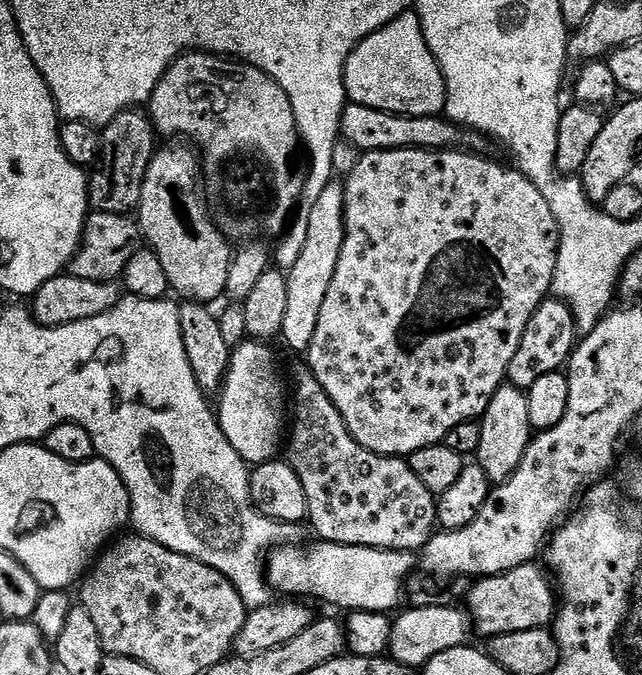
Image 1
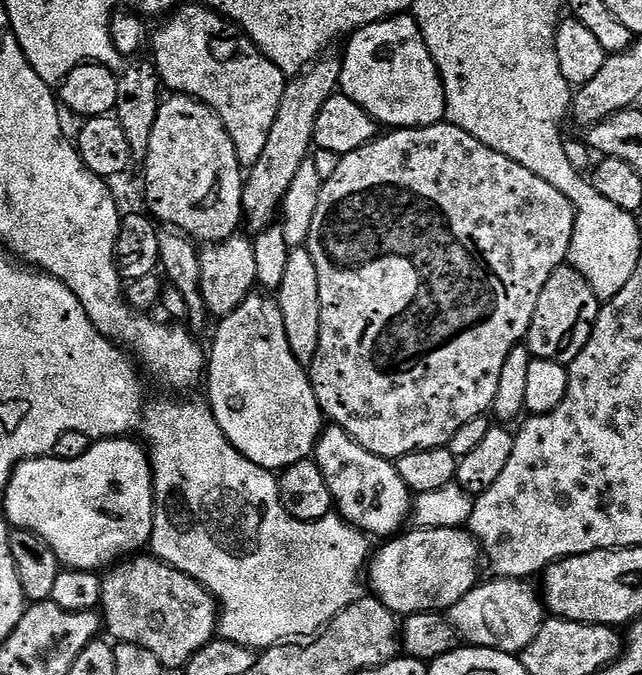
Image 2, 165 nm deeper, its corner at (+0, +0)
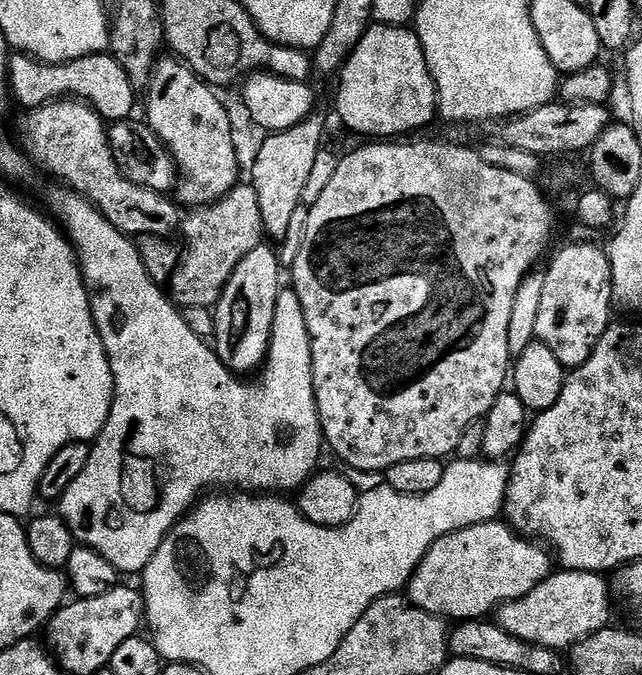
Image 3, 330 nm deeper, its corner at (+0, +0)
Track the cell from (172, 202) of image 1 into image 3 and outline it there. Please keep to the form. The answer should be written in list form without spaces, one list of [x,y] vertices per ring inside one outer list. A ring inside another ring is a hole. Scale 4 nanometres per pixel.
[[[171,59],[157,60],[156,67],[152,69],[152,78],[146,89],[146,123],[166,145],[176,164],[178,179],[174,189],[175,199],[181,205],[189,204],[187,207],[195,210],[221,200],[231,188],[236,187],[241,179],[240,160],[236,157],[232,120],[223,102],[216,97],[212,89],[215,87],[201,80],[183,60]]]

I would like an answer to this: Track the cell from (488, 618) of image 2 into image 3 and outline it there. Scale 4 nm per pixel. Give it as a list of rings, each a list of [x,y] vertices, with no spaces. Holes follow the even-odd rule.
[[[553,571],[539,586],[530,590],[530,594],[500,605],[500,628],[506,630],[506,634],[514,634],[514,638],[522,638],[527,644],[571,649],[613,623],[614,592],[609,581],[607,584],[604,580],[607,579],[598,572]]]

